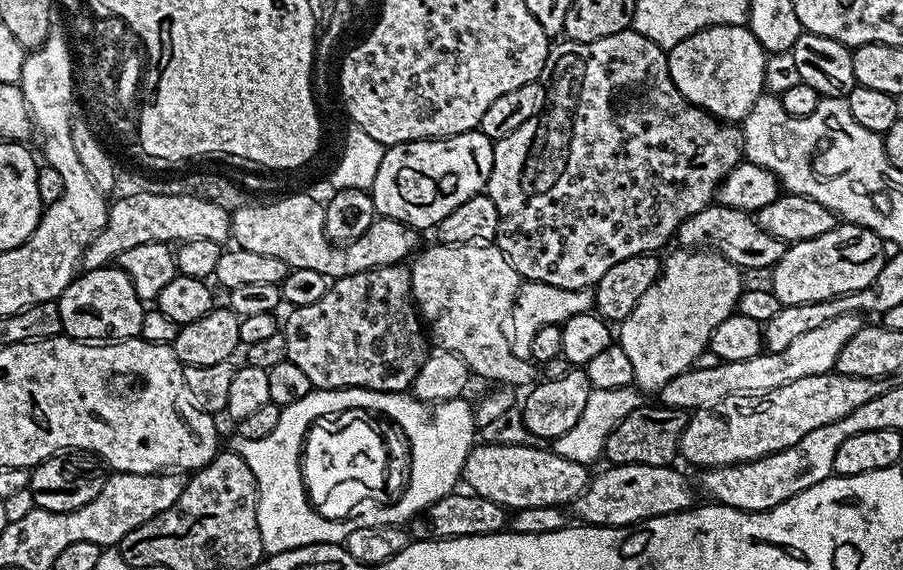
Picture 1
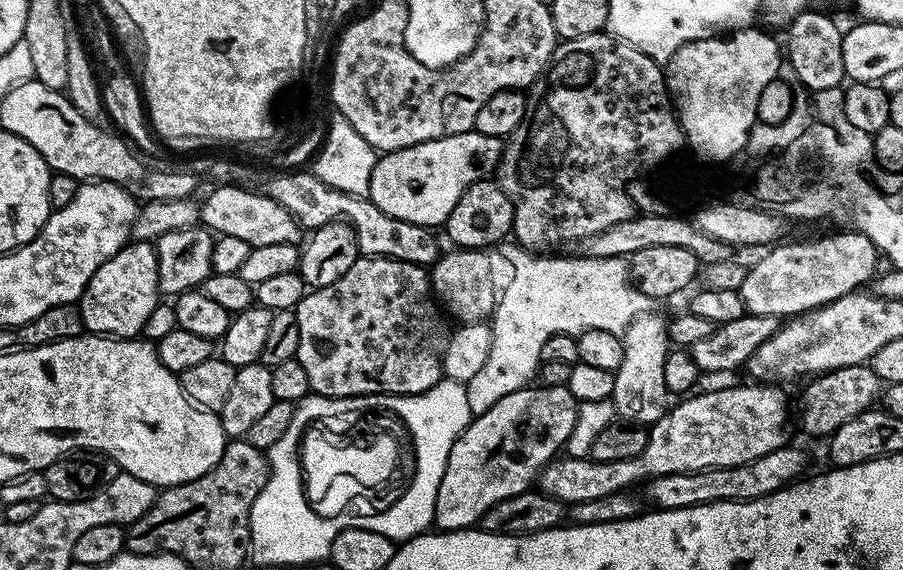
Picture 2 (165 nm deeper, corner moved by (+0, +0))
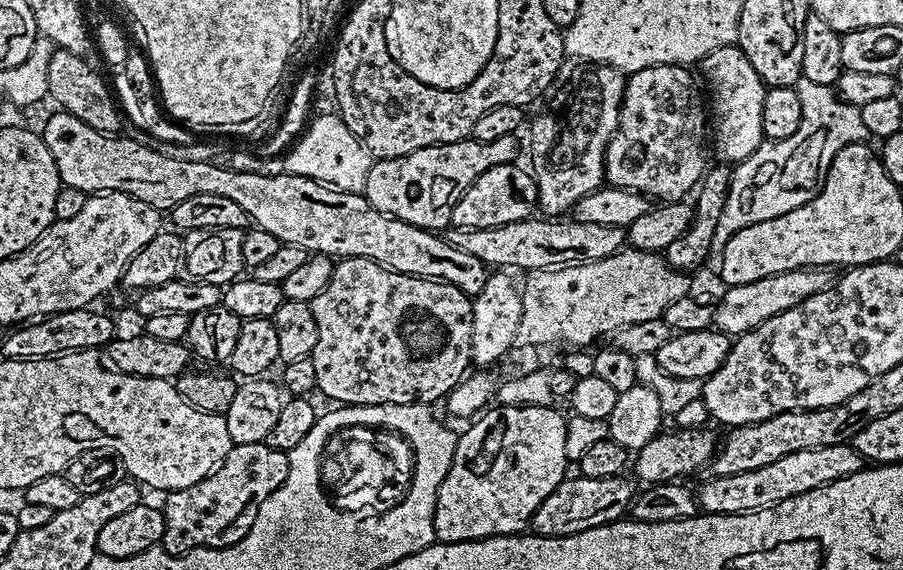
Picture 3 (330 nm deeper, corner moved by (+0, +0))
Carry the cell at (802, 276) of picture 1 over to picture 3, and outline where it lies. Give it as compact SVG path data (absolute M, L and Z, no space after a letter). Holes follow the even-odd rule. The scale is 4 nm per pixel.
M799 268L770 278L758 278L758 282L728 286L724 296L714 304L715 327L728 333L729 337L741 336L743 332L754 330L762 322L766 322L766 318L782 314L782 310L790 310L798 302L824 291L830 284L828 276L829 273L822 268Z

